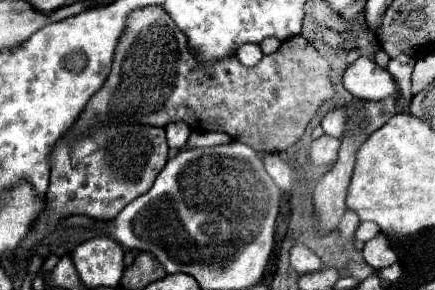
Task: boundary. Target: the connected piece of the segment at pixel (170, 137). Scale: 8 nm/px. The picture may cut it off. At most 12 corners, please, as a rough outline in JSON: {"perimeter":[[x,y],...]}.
{"perimeter":[[169,124],[169,148],[183,148],[191,136],[187,124]]}

